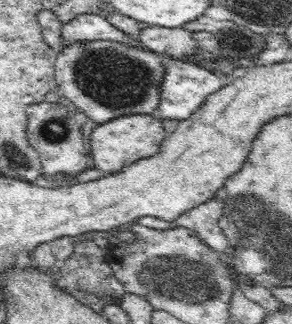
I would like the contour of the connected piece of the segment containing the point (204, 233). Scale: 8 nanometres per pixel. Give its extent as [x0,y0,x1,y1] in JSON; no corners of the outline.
[136,195,230,262]

